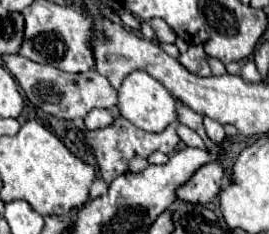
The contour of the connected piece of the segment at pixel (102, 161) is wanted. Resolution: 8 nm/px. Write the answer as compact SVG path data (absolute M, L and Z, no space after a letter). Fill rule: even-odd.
M117 117L115 123L111 123L103 129L95 129L95 131L85 129L87 149L97 157L97 165L99 165L99 171L101 171L101 177L105 179L105 183L111 183L111 179L125 173L127 165L133 157L145 157L147 159L153 151L161 151L161 153L169 155L177 149L179 141L181 139L175 131L175 125L165 127L161 133L147 133L147 131L141 131L139 127L135 127L131 121L127 121L123 117Z

